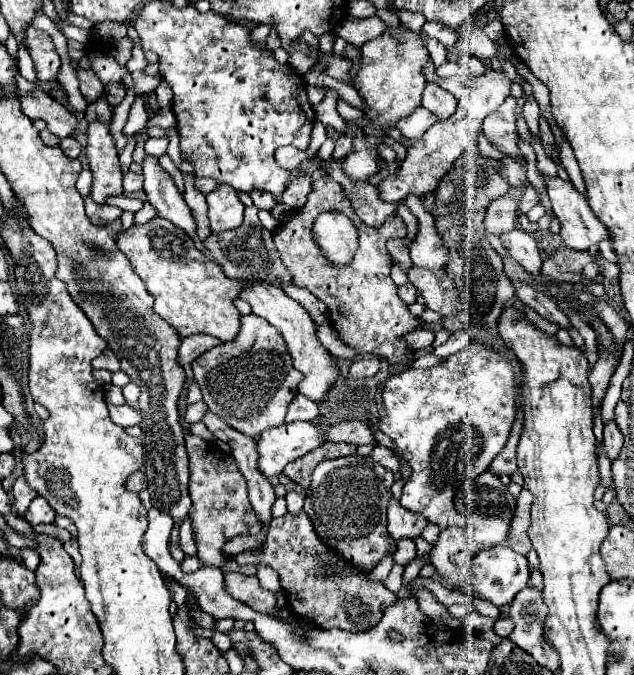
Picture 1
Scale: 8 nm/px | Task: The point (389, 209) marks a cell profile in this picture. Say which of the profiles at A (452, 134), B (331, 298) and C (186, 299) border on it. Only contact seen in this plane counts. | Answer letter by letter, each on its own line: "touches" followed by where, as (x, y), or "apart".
A: touches (381, 198)
B: touches (353, 207)
C: apart

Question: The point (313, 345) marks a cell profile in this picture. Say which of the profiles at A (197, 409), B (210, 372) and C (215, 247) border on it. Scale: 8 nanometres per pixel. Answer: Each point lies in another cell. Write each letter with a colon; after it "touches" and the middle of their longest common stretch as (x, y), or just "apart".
A: apart
B: touches (285, 346)
C: touches (265, 283)

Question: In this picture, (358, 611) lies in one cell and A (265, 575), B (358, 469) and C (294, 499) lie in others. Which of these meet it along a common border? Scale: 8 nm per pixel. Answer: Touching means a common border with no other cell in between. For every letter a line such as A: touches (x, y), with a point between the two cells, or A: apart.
A: touches (273, 570)
B: touches (330, 548)
C: touches (294, 514)

